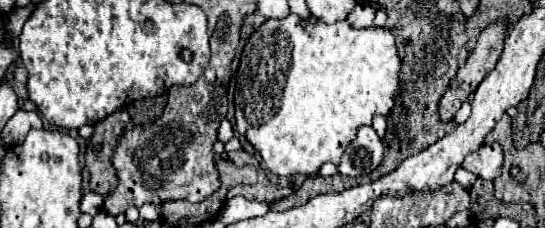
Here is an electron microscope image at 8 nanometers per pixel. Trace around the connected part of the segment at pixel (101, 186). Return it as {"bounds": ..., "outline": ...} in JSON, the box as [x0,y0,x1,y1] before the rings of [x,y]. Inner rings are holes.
{"bounds":[85,108,129,196],"outline":[[[125,108],[115,110],[93,126],[93,136],[89,138],[85,152],[85,168],[89,172],[89,188],[103,196],[109,194],[113,186],[117,186],[117,178],[111,166],[111,154],[113,146],[117,144],[117,136],[127,128],[129,112]]]}

